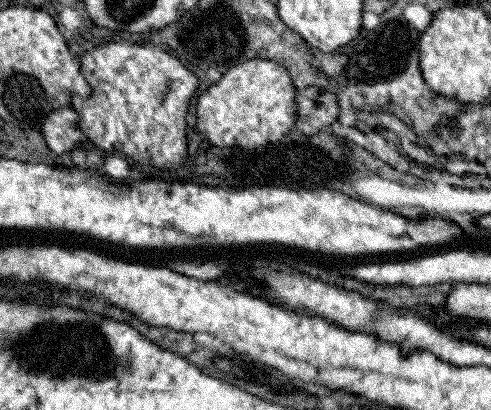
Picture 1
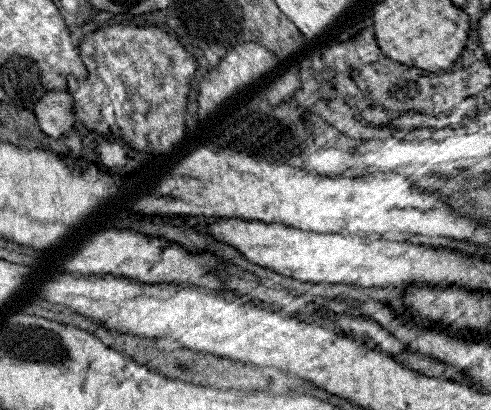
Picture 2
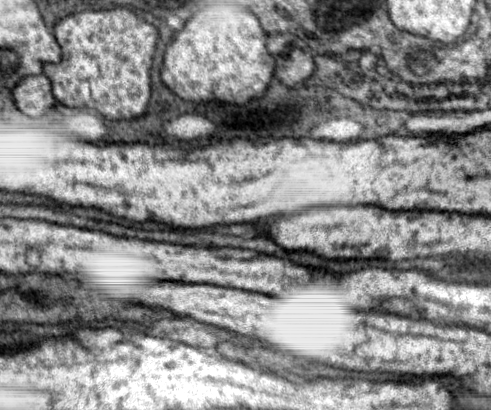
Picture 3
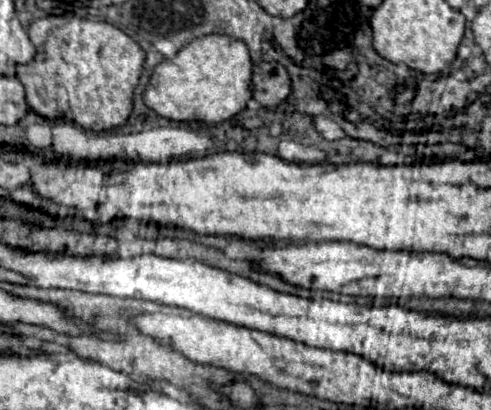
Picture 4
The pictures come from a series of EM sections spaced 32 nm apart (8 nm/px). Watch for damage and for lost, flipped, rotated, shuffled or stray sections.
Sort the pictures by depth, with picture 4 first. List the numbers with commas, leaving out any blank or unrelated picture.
4, 3, 2, 1

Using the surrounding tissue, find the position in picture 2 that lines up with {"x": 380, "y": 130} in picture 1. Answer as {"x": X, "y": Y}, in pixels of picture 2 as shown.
{"x": 340, "y": 98}

